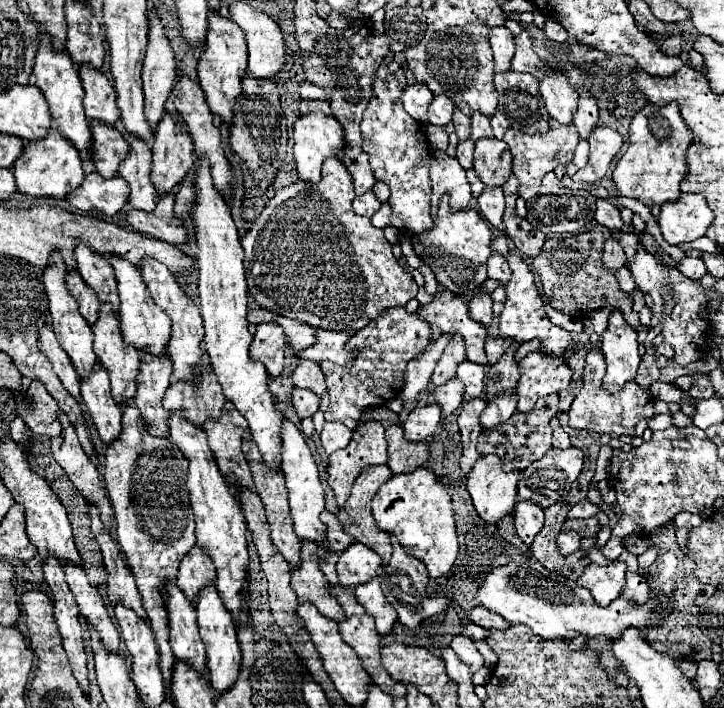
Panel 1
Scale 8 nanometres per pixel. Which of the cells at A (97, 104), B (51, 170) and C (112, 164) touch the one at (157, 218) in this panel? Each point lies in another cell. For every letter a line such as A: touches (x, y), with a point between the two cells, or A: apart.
A: apart
B: apart
C: apart

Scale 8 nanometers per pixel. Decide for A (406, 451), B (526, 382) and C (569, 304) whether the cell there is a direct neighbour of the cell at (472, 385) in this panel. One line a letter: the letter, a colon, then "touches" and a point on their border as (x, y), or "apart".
A: apart
B: apart
C: apart

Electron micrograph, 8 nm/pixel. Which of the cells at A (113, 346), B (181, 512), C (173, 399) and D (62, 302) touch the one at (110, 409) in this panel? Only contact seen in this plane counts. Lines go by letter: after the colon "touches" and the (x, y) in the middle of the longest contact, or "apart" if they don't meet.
A: touches (109, 384)
B: touches (120, 430)
C: apart
D: touches (89, 373)

